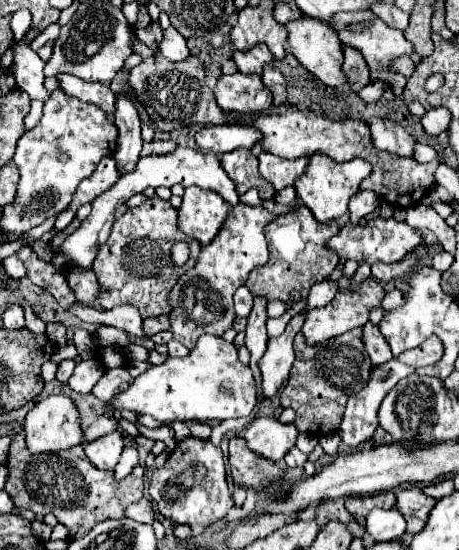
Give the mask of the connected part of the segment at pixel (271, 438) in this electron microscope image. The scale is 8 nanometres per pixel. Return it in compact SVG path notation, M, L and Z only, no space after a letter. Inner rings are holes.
M257 417L241 433L247 447L269 461L281 461L285 453L295 445L295 425L283 425L273 417Z

